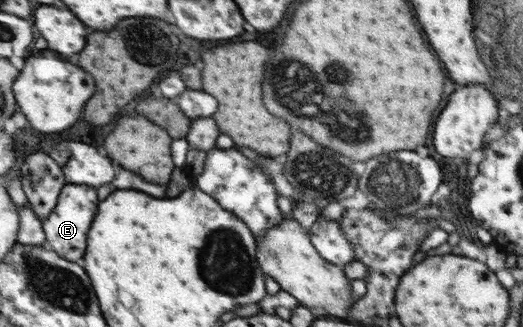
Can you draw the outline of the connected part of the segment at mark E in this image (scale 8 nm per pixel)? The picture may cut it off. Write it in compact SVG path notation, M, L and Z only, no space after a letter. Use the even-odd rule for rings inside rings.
M67 184L60 194L60 202L56 210L50 214L48 220L43 221L43 227L47 234L45 247L54 252L60 252L60 256L66 260L80 260L86 254L86 242L88 242L88 232L92 226L92 220L98 212L98 190L90 186L80 186L80 184Z

